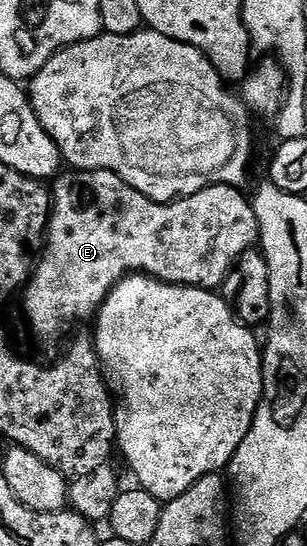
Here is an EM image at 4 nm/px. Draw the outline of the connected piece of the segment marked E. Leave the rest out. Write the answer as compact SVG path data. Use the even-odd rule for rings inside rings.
M99 168L93 172L83 170L65 171L55 177L50 191L52 194L52 215L48 217L46 243L43 252L38 257L38 263L22 292L22 297L24 296L24 312L28 315L28 320L32 323L33 330L44 340L54 339L63 328L70 327L75 320L89 319L88 321L91 321L99 313L101 306L104 304L104 299L111 294L114 285L129 274L152 276L155 280L160 280L164 284L184 284L188 288L207 288L209 290L219 289L219 284L228 275L230 277L233 275L236 262L242 253L249 251L260 238L258 218L252 209L251 199L247 195L243 196L239 187L230 184L209 184L198 194L173 200L167 204L160 204L157 200L151 200L149 196L144 196L138 190L134 190L134 186L130 186L118 174Z

